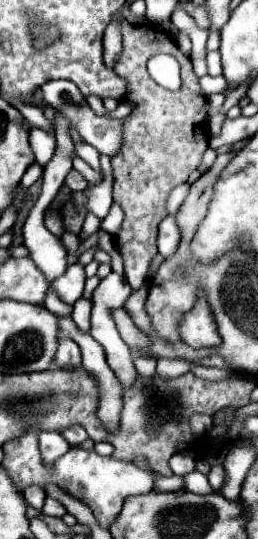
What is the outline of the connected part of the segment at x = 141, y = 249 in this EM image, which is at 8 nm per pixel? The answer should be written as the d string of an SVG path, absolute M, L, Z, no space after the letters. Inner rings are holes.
M121 23L123 51L113 69L129 81L127 101L133 105L131 115L125 119L125 147L119 157L111 159L115 185L113 199L121 203L125 211L123 225L117 235L119 255L125 265L125 277L133 289L139 289L149 265L157 251L157 225L167 217L165 201L169 191L187 181L189 173L197 169L207 149L207 99L199 93L199 81L193 73L191 59L179 51L173 39L157 25L131 25ZM155 53L171 53L181 65L183 87L179 91L167 91L157 85L147 73L147 61Z

